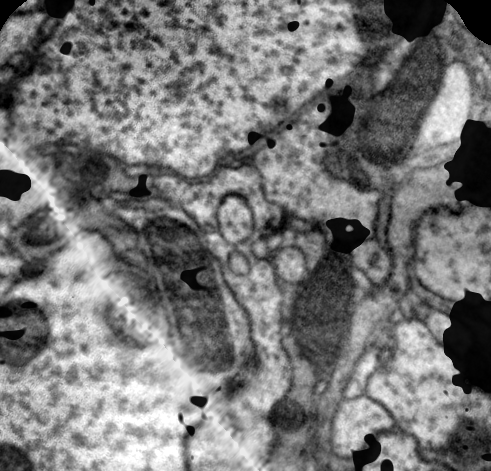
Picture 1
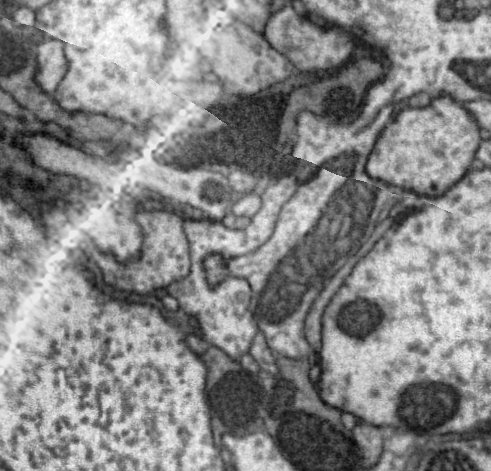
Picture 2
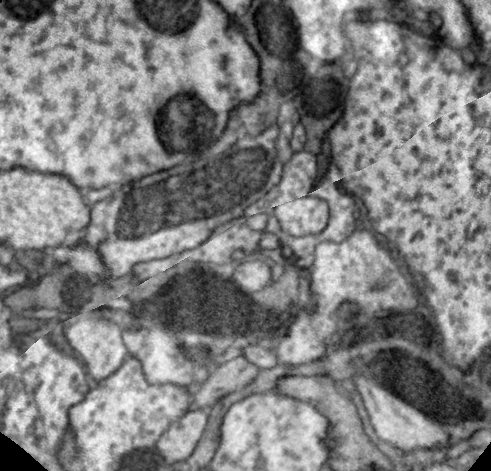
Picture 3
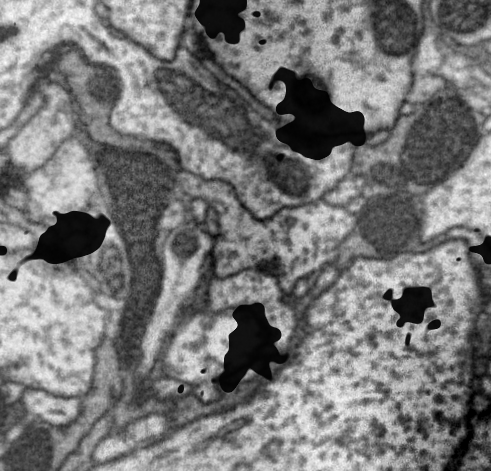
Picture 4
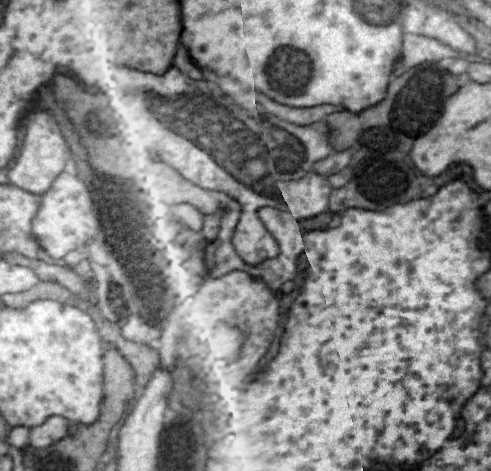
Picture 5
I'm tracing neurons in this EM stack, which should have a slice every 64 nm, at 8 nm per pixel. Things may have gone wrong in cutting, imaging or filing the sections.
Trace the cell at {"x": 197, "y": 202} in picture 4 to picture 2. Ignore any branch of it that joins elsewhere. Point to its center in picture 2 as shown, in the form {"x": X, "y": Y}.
{"x": 246, "y": 206}

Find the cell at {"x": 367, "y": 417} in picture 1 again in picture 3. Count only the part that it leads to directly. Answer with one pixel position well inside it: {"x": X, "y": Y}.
{"x": 98, "y": 342}

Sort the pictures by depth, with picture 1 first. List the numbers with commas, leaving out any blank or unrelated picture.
1, 3, 5, 2, 4

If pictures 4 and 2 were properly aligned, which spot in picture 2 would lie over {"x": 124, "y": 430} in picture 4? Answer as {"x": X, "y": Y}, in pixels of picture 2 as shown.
{"x": 19, "y": 144}

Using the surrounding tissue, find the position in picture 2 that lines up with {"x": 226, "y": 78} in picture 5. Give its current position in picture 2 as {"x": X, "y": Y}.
{"x": 382, "y": 249}

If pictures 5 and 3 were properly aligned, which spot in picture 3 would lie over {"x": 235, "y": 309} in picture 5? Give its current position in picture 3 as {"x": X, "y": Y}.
{"x": 351, "y": 263}

